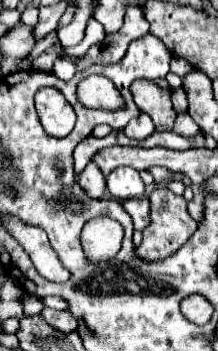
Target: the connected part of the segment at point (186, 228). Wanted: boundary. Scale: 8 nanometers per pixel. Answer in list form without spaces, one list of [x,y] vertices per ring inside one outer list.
[[[165,186],[155,188],[149,194],[149,200],[151,200],[151,222],[143,230],[143,242],[139,244],[139,248],[135,248],[135,252],[143,260],[163,260],[173,252],[177,252],[189,240],[197,229],[198,223],[189,216],[185,198],[173,194]]]

